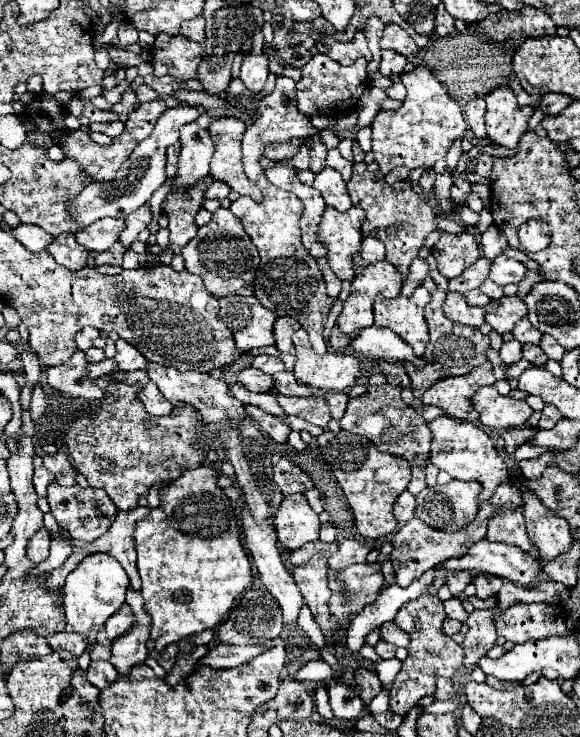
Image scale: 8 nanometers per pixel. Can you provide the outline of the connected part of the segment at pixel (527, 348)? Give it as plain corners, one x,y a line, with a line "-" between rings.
523,345
523,359
527,359
529,363
535,363
539,367
543,367
549,357
541,351
539,345

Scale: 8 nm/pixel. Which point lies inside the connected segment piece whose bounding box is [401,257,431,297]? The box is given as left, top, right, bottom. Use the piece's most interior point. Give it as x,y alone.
419,270

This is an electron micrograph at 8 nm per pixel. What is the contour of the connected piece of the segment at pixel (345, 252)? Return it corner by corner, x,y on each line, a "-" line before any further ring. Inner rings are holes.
325,207
317,241
327,249
327,261
333,273
339,279
353,279
353,261
351,255
361,247
361,223
365,219
365,211
361,207
351,207
341,213
333,207

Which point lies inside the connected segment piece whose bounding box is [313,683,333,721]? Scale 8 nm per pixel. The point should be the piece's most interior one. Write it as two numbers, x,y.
320,694

